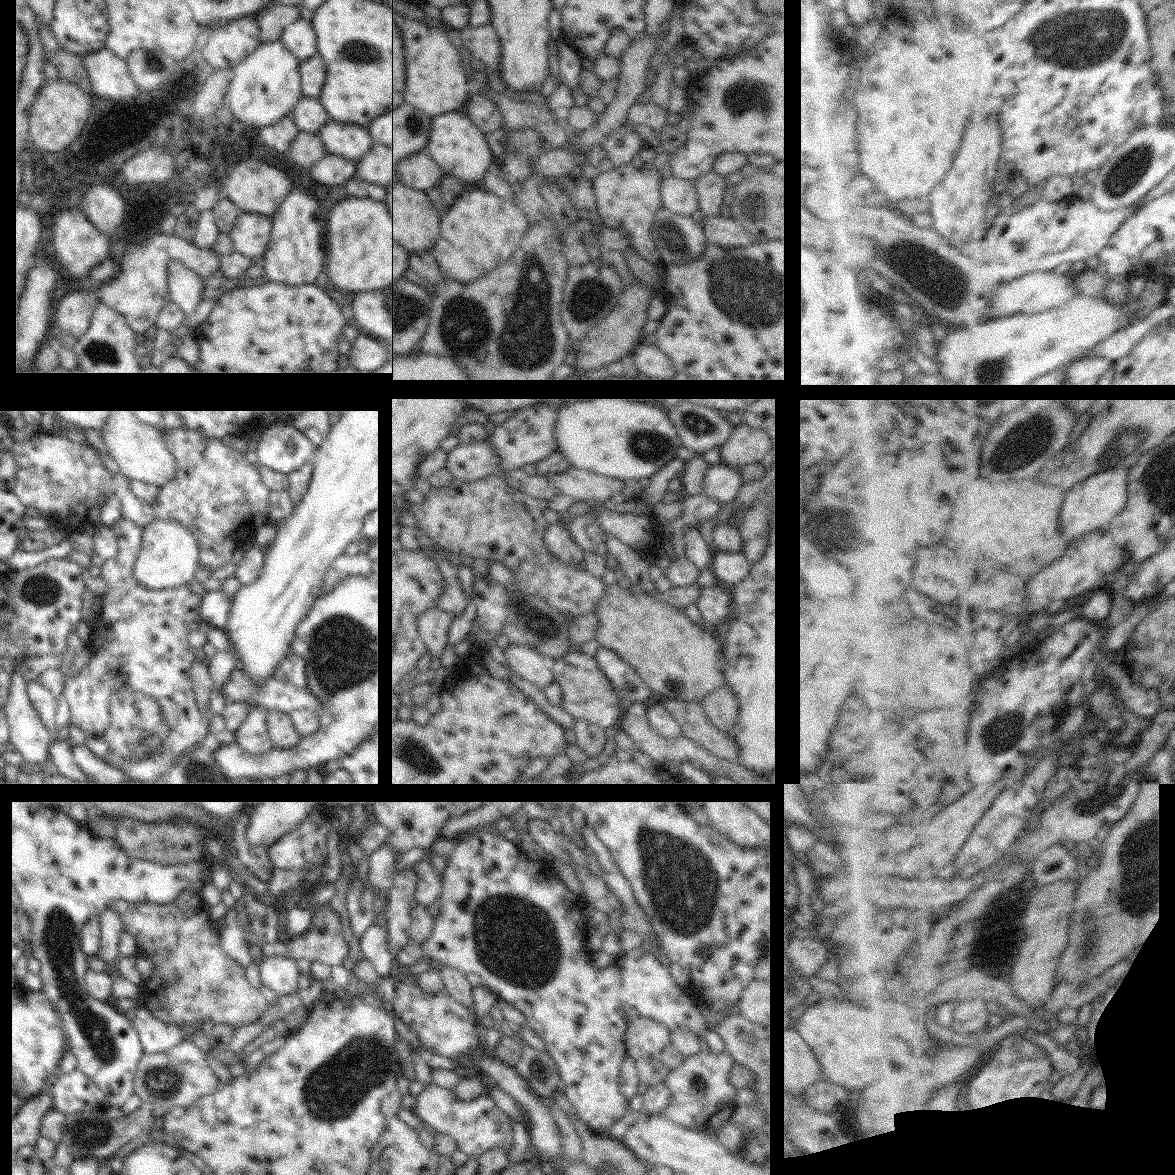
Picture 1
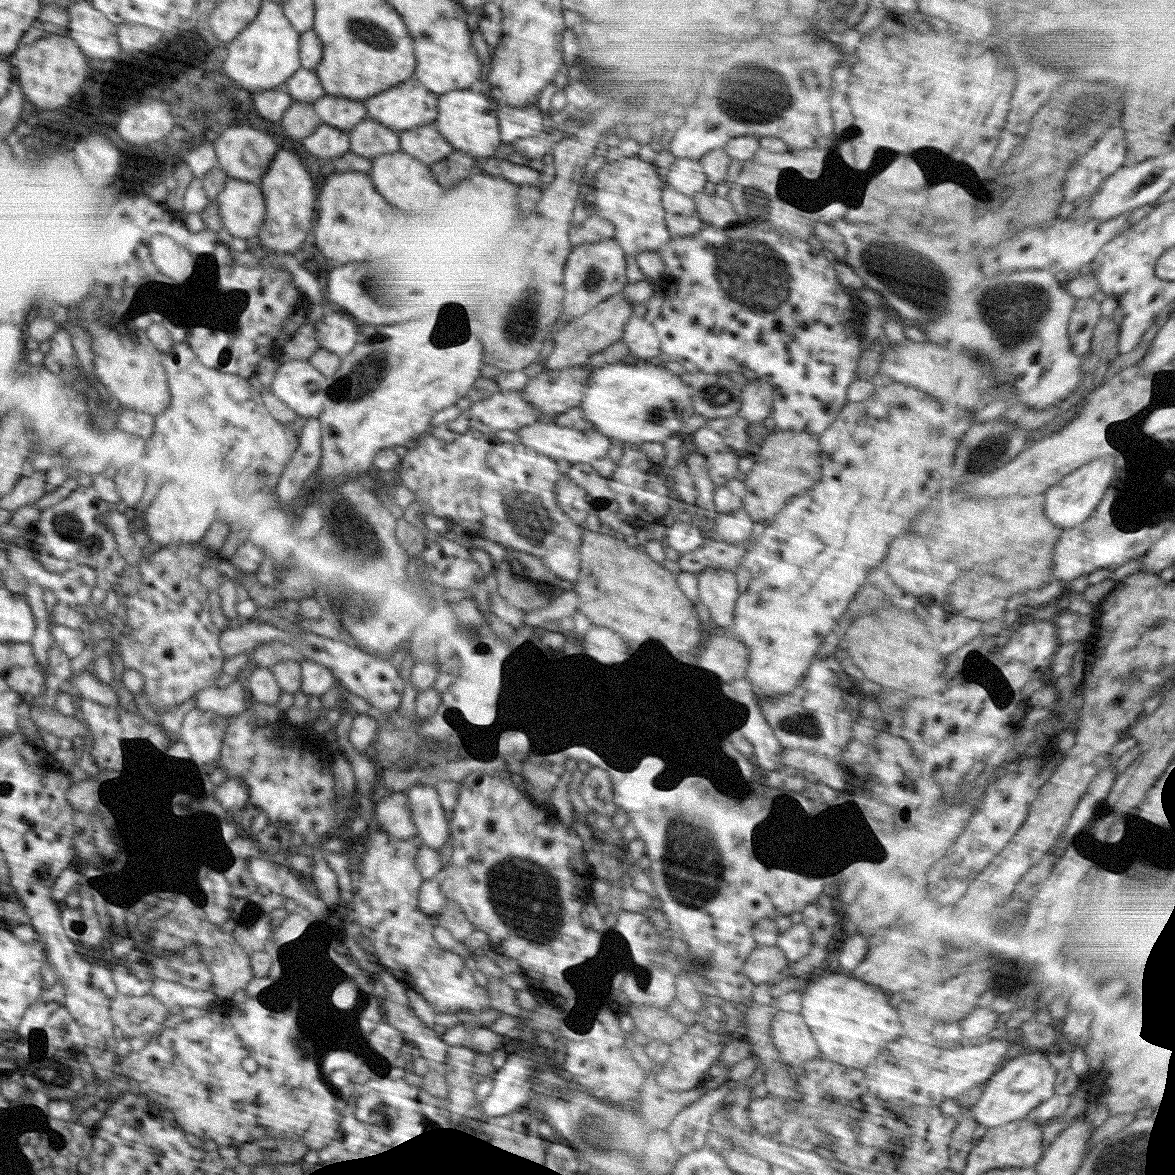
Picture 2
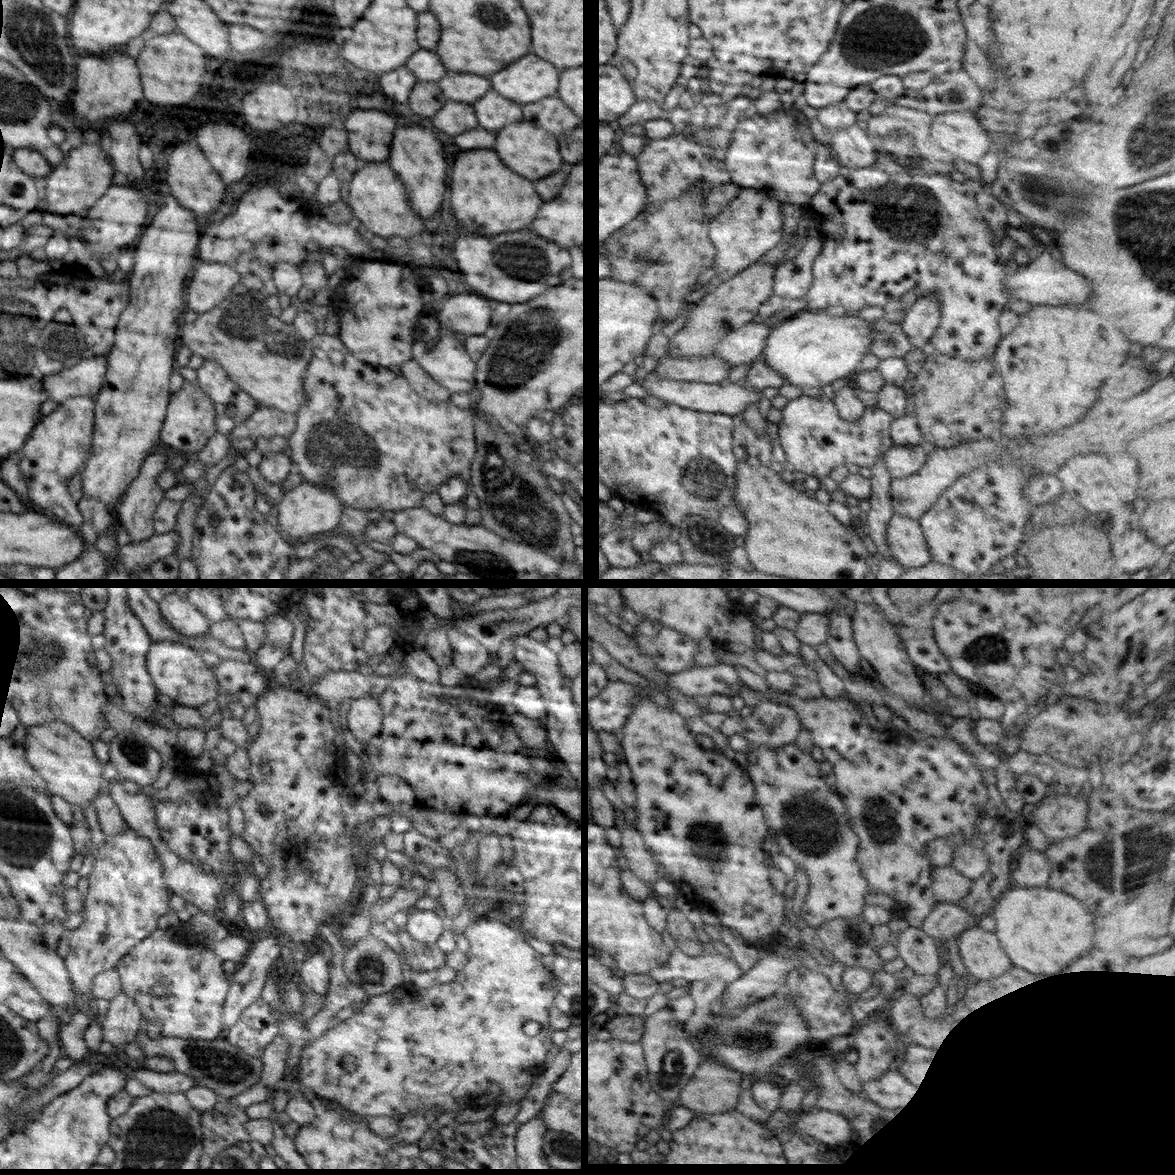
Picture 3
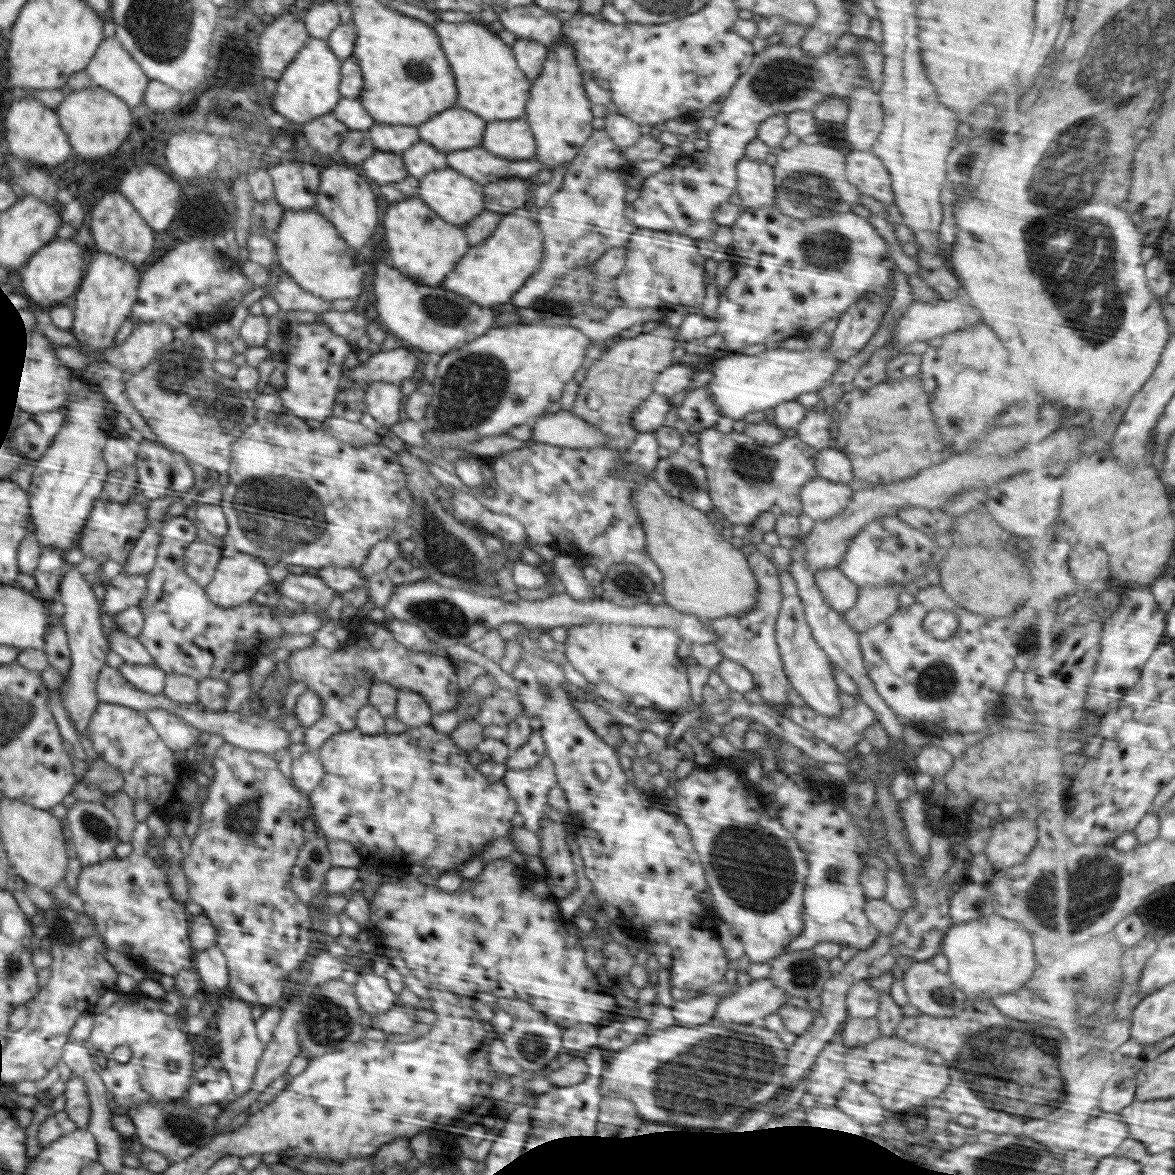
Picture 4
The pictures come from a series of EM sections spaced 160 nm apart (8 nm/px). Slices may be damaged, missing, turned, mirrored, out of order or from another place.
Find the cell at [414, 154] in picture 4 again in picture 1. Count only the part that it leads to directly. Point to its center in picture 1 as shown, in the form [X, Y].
[382, 165]

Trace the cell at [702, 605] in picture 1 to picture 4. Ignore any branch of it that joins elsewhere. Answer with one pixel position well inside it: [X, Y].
[840, 592]

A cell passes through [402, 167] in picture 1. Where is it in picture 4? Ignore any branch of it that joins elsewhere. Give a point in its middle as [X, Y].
[476, 164]

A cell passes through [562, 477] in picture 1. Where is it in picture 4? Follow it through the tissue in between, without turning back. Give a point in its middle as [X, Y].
[565, 429]

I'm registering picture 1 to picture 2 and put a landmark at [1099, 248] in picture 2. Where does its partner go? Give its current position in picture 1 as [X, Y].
[1113, 230]

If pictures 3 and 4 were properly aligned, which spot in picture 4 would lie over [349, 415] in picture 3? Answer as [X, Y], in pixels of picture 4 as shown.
[283, 474]

